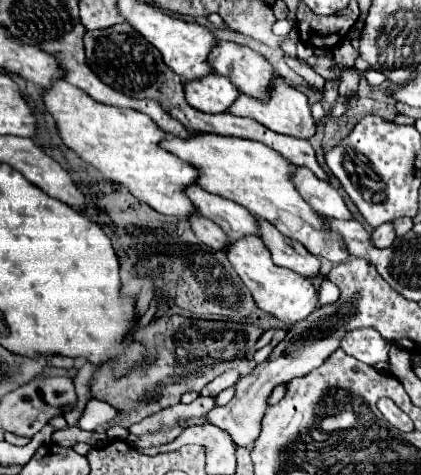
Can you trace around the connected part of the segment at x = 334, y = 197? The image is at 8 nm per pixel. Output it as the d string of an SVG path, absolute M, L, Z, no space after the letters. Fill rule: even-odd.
M295 167L293 183L301 191L301 197L321 215L327 215L333 219L353 219L341 193L333 189L327 181L317 179L309 169Z

